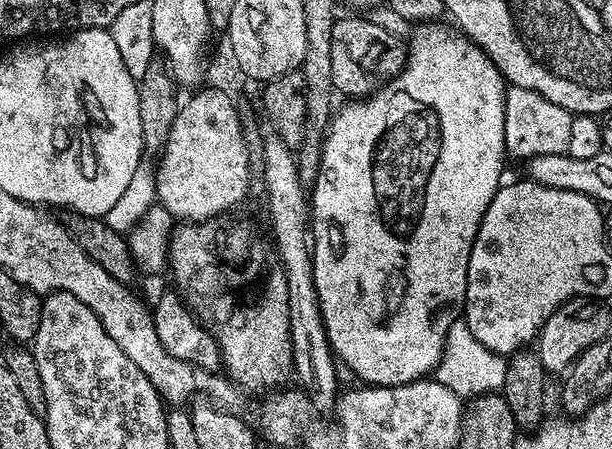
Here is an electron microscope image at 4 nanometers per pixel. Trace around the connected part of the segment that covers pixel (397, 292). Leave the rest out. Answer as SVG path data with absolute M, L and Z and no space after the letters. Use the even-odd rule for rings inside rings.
M423 22L412 31L409 37L407 49L407 66L402 72L390 77L384 83L382 88L375 89L370 96L366 98L355 98L343 109L336 111L331 117L331 123L327 126L327 135L323 137L323 156L319 160L319 174L313 181L313 187L309 192L310 203L310 247L313 266L313 281L316 282L316 298L319 299L320 312L323 315L324 328L327 331L328 342L331 344L331 351L337 357L338 363L349 371L356 372L360 376L362 383L367 386L377 388L392 388L393 386L401 386L408 384L414 380L422 380L430 377L434 373L435 367L439 364L439 359L443 353L443 343L447 337L449 326L455 323L461 312L461 305L465 298L465 290L467 289L467 275L469 274L469 254L473 250L473 242L477 238L477 230L481 226L481 218L485 218L485 210L489 206L489 202L493 202L493 198L499 192L501 185L504 183L503 177L503 156L508 155L507 143L505 142L505 98L507 97L507 88L499 67L495 65L494 60L483 51L479 45L470 40L463 32L456 30L454 27L446 28L445 25L439 24L443 22Z

